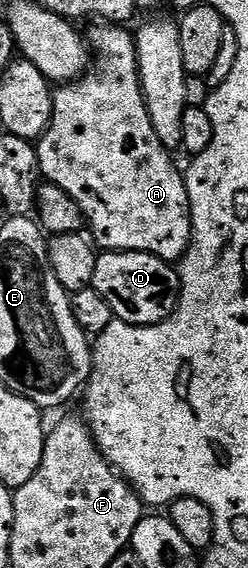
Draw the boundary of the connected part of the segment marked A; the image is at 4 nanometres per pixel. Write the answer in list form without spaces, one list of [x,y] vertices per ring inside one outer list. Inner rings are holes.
[[[97,23],[93,30],[87,34],[87,45],[92,53],[91,64],[84,70],[76,80],[62,84],[53,95],[53,114],[51,121],[36,142],[37,151],[36,166],[40,176],[48,184],[59,187],[67,191],[69,198],[77,204],[81,212],[84,224],[89,225],[88,232],[95,242],[98,250],[108,251],[110,249],[122,249],[123,251],[139,251],[140,253],[150,253],[156,257],[161,257],[167,262],[177,263],[184,257],[189,249],[189,243],[193,239],[191,231],[191,211],[189,210],[189,196],[182,170],[173,166],[170,150],[166,149],[164,143],[155,135],[155,127],[151,127],[151,115],[145,106],[145,97],[141,94],[141,77],[137,74],[137,42],[132,32],[128,33],[128,28],[117,23]]]

